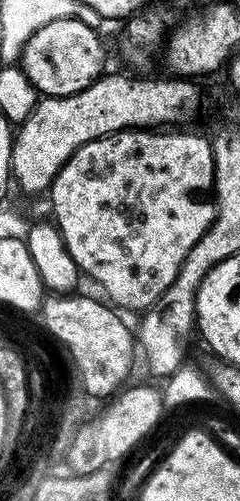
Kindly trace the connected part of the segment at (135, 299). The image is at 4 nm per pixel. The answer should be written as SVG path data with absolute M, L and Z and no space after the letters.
M126 129L114 133L110 137L99 137L97 141L91 141L76 149L74 155L58 171L58 175L52 180L50 198L52 197L52 213L54 224L59 229L74 263L80 268L85 278L93 277L104 288L107 300L113 306L121 305L124 309L140 309L147 311L159 301L160 296L174 283L182 263L188 253L200 239L216 218L216 198L214 190L214 155L212 154L212 142L206 136L199 137L196 133L180 133L184 131L149 131L146 129Z

